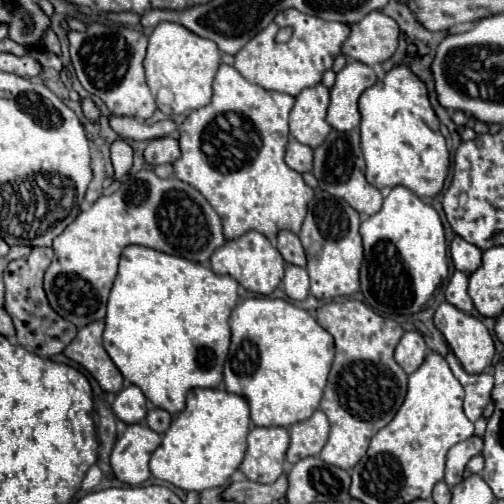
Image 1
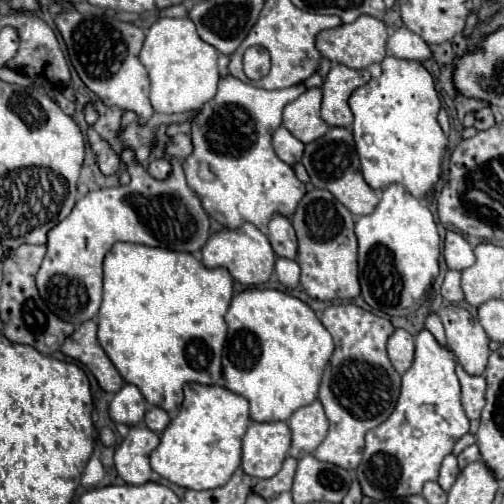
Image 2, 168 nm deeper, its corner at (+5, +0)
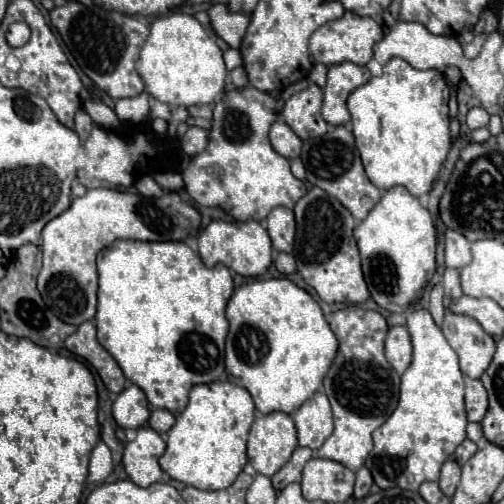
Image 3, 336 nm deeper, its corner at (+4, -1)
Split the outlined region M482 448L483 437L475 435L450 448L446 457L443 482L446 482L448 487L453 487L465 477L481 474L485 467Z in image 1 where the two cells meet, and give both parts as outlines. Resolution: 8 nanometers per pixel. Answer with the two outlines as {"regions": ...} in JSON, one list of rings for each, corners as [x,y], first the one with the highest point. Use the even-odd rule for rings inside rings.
{"regions":[[[[475,435],[450,448],[446,457],[443,482],[446,482],[448,487],[453,487],[462,481],[466,464],[470,458],[482,453],[482,448],[483,437]]],[[[477,454],[476,456],[470,458],[468,464],[465,466],[465,472],[463,472],[463,477],[471,476],[472,474],[481,474],[485,467],[485,459],[482,454]]]]}

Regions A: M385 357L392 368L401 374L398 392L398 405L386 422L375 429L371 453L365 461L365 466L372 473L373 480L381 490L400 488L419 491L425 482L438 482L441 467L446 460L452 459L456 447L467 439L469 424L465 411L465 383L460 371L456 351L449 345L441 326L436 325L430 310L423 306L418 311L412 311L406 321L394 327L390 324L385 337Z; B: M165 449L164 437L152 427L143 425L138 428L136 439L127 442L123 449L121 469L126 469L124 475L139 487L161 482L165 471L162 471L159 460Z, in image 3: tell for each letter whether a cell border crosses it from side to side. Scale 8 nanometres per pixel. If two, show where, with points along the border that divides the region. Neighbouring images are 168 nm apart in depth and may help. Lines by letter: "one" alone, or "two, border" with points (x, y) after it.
A: two, border (403, 322), (408, 331), (412, 353), (409, 364), (401, 374)
B: one

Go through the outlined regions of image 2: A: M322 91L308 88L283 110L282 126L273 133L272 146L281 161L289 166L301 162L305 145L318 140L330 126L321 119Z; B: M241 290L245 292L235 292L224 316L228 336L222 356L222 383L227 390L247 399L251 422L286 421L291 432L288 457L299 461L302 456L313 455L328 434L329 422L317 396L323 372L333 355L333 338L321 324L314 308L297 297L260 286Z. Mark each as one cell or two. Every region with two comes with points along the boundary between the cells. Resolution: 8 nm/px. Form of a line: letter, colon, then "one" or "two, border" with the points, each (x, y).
A: two, border (282, 124), (293, 134), (304, 145)
B: two, border (316, 400), (299, 407), (285, 420)

